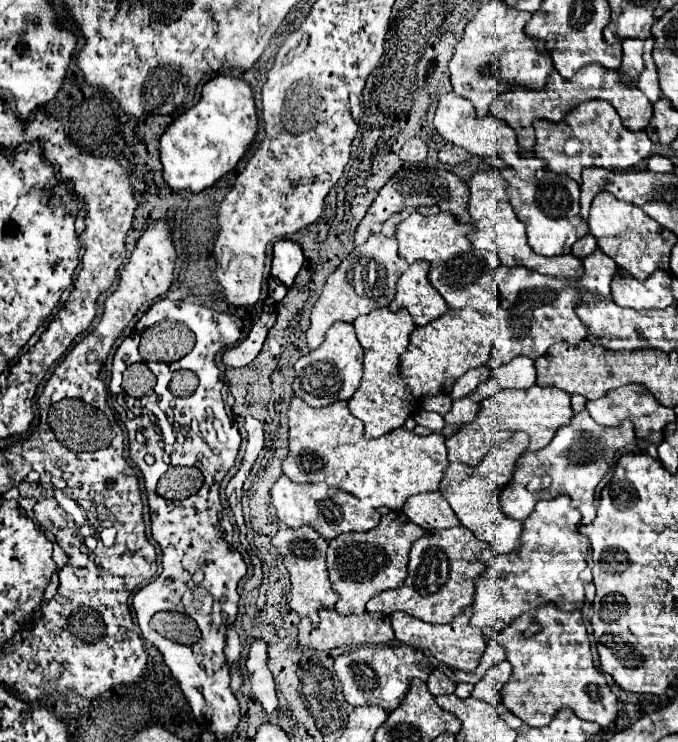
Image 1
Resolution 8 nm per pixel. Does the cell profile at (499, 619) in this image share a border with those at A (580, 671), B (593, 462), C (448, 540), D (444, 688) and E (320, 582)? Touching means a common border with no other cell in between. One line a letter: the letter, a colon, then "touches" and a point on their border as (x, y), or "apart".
A: touches (536, 608)
B: touches (550, 498)
C: touches (483, 561)
D: apart
E: apart

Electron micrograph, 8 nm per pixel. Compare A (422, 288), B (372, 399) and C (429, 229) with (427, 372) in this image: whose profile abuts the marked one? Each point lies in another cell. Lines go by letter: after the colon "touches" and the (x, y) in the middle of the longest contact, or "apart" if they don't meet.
A: touches (433, 319)
B: touches (401, 371)
C: touches (457, 309)

